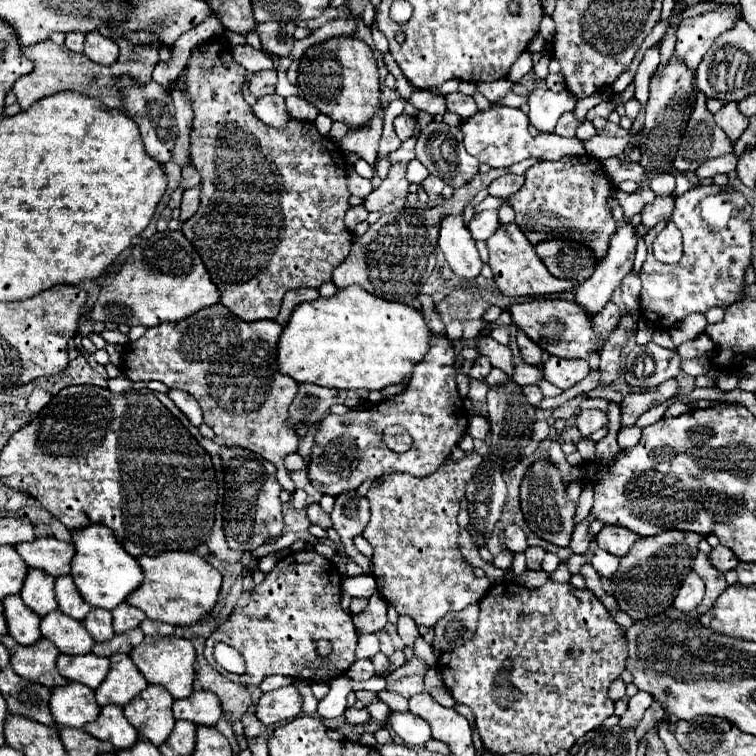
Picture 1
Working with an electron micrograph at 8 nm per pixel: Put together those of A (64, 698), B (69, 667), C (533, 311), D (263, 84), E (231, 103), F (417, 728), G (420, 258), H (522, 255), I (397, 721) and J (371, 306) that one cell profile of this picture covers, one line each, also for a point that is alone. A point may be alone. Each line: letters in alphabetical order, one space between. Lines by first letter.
A
B
C
D
E
F I
G
H
J

